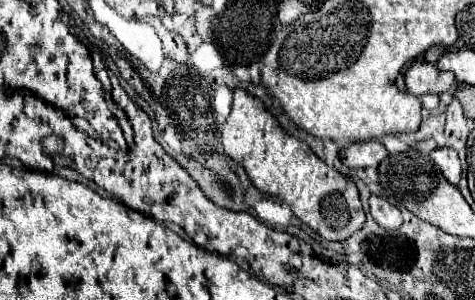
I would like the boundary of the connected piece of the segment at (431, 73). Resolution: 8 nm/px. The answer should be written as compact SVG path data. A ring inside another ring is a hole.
M416 61L406 71L406 93L410 95L426 95L426 93L444 93L450 91L454 85L454 73L450 71L438 71L432 63Z

